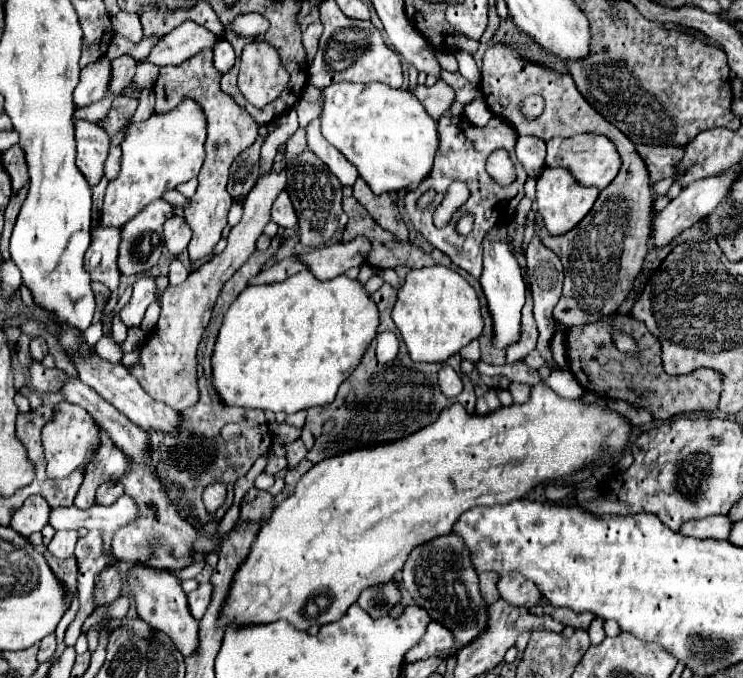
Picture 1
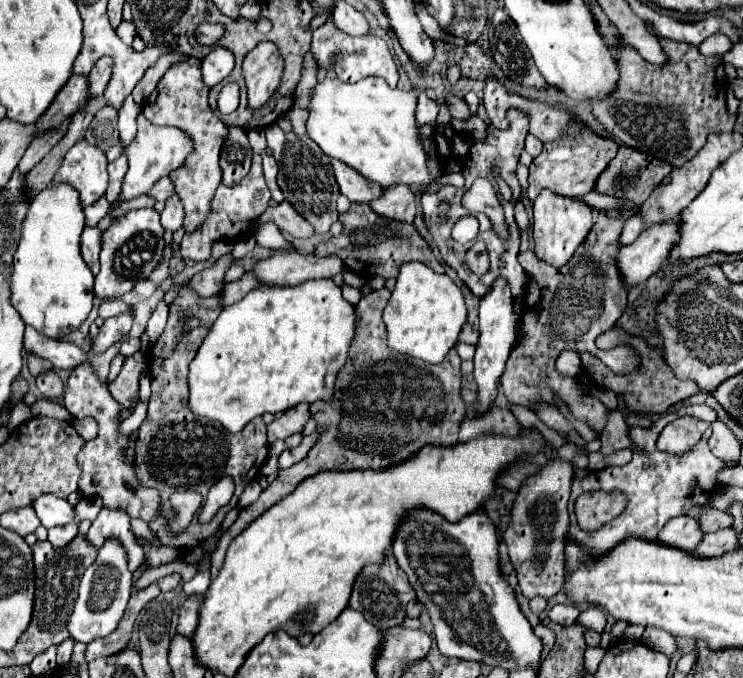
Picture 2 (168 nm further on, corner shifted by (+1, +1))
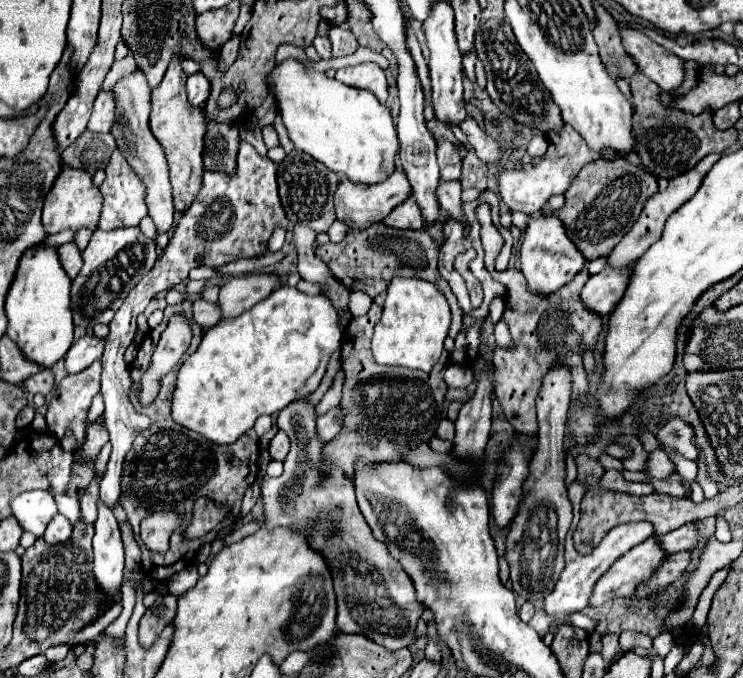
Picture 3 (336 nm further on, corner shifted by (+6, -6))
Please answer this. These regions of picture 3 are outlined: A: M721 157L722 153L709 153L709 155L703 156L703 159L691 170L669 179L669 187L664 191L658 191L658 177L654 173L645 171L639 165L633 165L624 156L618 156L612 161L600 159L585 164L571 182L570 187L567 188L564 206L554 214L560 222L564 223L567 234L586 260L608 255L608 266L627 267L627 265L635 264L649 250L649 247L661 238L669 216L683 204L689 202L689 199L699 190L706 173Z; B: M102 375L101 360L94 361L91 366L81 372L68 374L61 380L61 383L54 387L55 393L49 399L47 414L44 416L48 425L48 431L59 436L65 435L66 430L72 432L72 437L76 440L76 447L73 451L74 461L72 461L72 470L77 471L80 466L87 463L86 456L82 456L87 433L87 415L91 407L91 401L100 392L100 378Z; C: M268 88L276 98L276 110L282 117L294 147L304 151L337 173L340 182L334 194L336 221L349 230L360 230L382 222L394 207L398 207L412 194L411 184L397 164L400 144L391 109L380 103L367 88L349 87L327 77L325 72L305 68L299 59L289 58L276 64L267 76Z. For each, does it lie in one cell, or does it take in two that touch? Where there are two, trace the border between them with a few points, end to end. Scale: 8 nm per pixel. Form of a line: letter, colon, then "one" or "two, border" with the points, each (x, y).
A: two, border (658, 191), (645, 201), (632, 225), (608, 254)
B: one
C: two, border (399, 167), (386, 178), (373, 184), (354, 182), (343, 177), (341, 179)

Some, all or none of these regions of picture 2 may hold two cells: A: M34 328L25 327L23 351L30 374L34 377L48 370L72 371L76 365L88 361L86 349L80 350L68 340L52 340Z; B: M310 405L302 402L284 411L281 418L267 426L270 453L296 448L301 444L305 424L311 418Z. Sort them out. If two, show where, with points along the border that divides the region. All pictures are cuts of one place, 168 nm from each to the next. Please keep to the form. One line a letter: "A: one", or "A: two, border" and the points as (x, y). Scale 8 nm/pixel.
A: two, border (26, 355), (38, 355), (47, 360), (53, 368)
B: two, border (300, 433), (296, 432), (275, 440), (270, 444)

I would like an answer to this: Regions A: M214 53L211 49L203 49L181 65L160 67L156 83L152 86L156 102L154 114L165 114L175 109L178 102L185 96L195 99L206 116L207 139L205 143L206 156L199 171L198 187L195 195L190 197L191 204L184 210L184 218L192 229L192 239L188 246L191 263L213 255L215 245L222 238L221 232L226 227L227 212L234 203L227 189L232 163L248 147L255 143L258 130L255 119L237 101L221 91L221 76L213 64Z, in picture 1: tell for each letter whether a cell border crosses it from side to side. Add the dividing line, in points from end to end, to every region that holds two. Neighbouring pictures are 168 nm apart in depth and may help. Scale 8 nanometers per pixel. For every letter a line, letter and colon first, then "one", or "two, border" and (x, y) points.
A: one

